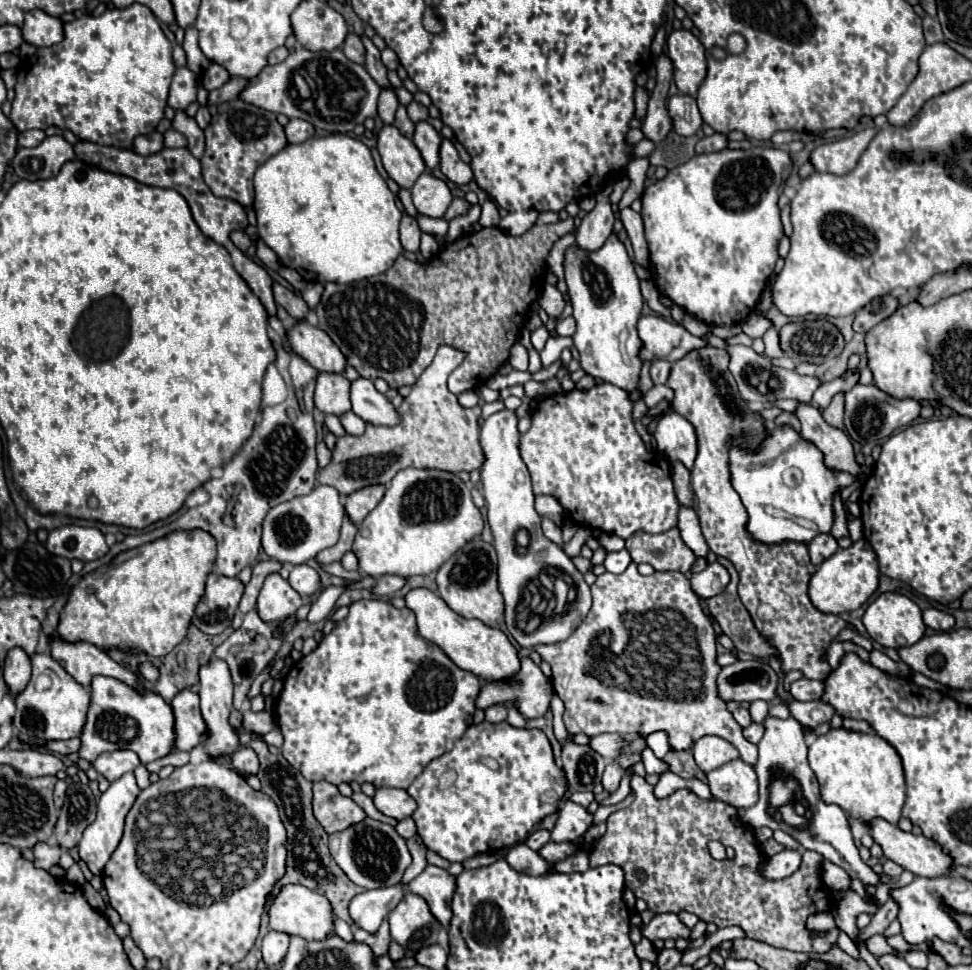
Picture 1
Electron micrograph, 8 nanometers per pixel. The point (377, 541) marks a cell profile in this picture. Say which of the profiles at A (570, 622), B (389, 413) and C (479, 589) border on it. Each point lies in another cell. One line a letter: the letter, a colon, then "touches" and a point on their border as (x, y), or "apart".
A: touches (485, 520)
B: apart
C: touches (458, 550)

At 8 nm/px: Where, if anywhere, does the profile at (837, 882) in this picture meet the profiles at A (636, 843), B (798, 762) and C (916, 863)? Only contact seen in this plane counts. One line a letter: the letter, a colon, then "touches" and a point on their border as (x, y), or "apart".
A: touches (822, 877)
B: touches (838, 866)
C: apart

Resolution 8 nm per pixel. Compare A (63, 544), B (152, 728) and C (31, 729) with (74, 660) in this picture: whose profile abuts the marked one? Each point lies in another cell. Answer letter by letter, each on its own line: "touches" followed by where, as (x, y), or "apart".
A: apart
B: touches (111, 676)
C: touches (66, 670)

